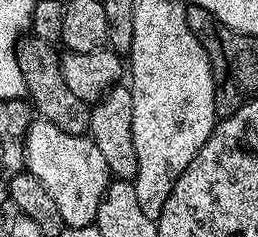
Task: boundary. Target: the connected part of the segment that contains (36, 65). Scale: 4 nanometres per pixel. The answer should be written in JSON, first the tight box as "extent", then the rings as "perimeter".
{"extent":[17,38,90,136],"perimeter":[[[25,38],[20,41],[17,50],[19,68],[23,70],[25,90],[36,115],[42,120],[59,126],[67,134],[84,136],[89,130],[90,105],[80,100],[78,95],[63,82],[61,56],[56,52],[54,45],[47,40]]]}

